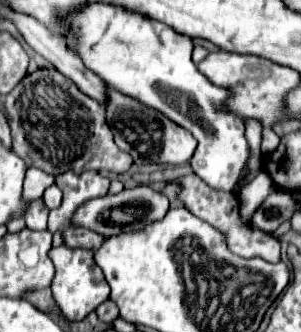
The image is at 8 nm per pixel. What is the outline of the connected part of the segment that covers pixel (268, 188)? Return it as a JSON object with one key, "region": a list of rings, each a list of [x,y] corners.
{"region":[[[260,173],[254,181],[242,185],[240,191],[240,205],[242,205],[242,217],[246,217],[246,221],[252,221],[252,215],[256,213],[256,209],[264,203],[264,199],[276,191],[274,181],[268,177],[268,173]]]}

